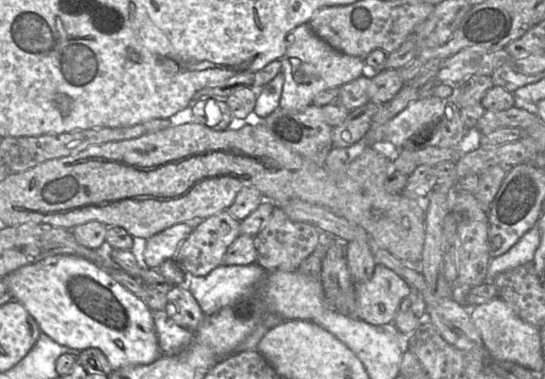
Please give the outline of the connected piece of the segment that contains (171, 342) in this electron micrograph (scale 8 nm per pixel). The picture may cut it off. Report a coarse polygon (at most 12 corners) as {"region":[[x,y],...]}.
{"region":[[165,310],[153,311],[162,354],[175,355],[193,340]]}

